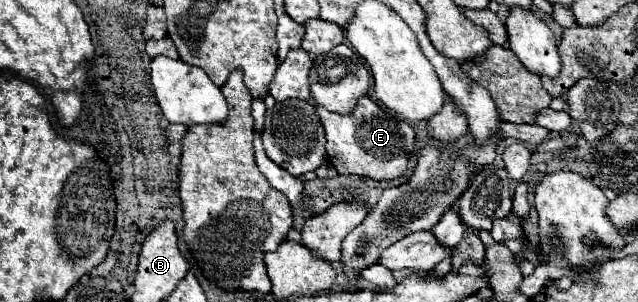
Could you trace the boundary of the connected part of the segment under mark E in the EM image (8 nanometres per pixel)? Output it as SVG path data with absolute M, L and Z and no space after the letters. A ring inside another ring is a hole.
M369 96L359 100L351 116L341 116L337 112L327 112L327 108L317 106L321 124L327 136L327 156L339 174L359 174L373 180L393 180L407 172L411 150L415 148L413 128L383 110Z

